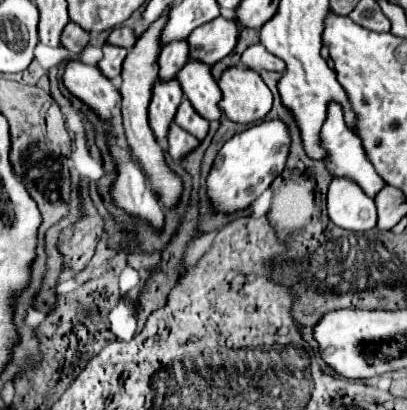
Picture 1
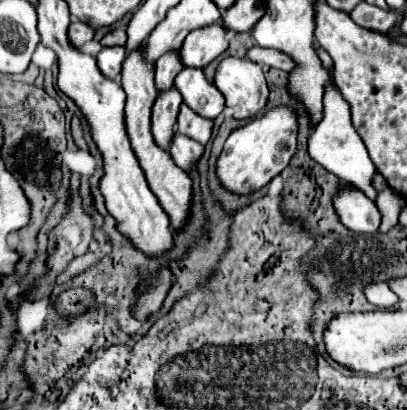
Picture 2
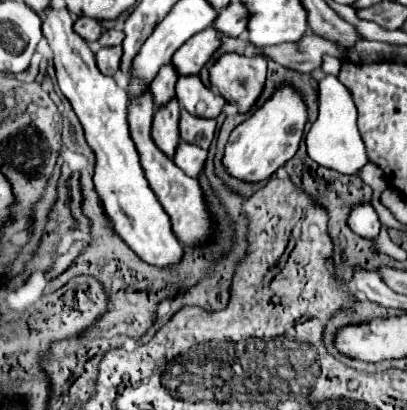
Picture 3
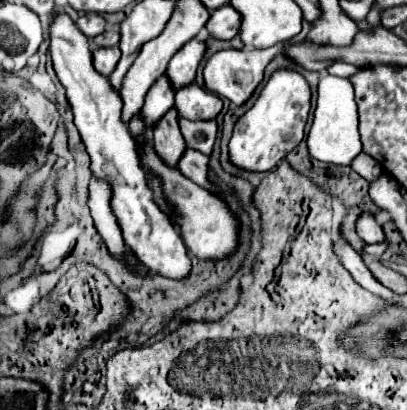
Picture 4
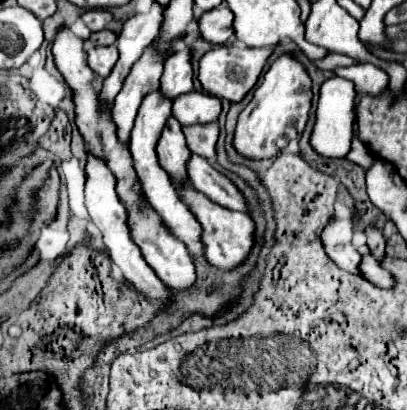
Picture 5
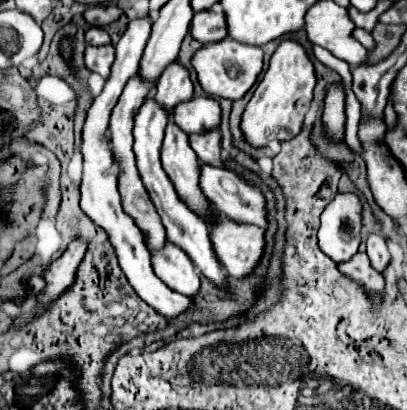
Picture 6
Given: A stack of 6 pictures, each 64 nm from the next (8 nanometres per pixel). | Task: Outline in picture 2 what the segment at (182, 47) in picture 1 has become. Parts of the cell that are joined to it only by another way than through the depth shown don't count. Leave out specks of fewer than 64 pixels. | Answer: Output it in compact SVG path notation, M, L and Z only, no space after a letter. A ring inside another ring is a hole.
M168 52L168 56L162 56L156 60L156 88L158 90L168 90L174 84L176 74L184 66L180 64L180 54L178 52Z

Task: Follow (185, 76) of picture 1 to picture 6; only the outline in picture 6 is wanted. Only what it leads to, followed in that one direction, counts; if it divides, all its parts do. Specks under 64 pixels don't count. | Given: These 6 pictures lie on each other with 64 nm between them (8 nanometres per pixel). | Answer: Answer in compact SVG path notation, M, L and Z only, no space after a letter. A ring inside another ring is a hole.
M192 96L192 100L176 106L172 120L186 134L214 130L220 126L220 104L208 96Z

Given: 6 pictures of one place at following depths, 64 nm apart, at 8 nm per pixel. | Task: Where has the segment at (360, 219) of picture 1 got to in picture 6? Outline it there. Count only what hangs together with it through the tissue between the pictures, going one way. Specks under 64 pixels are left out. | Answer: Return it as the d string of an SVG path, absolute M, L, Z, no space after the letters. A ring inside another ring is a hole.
M370 234L366 244L368 244L368 256L370 256L372 266L378 272L384 272L384 268L390 262L390 254L388 254L388 248L386 248L386 240L380 234Z

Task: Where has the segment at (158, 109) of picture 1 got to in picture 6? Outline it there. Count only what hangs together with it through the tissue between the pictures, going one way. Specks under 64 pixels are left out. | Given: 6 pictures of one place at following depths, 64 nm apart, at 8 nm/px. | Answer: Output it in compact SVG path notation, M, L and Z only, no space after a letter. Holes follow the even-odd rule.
M170 120L166 126L162 150L160 150L162 168L172 180L176 192L182 200L200 216L206 218L212 210L208 206L206 196L200 192L198 176L200 176L200 160L196 152L192 152L188 144L188 136Z

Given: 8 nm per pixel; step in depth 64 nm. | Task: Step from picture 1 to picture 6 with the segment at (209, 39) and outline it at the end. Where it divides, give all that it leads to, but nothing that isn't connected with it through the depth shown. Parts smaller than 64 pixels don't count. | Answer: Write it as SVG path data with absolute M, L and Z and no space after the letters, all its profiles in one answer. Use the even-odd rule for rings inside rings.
M174 60L172 64L168 64L168 68L158 78L158 88L156 88L156 96L154 98L168 112L172 112L172 108L178 102L184 102L184 100L192 98L192 94L194 94L192 90L194 88L192 88L192 80L190 80L188 70L178 60Z

